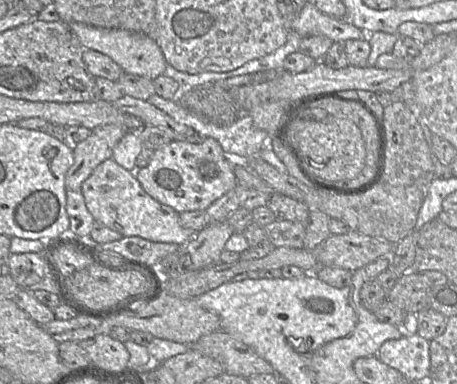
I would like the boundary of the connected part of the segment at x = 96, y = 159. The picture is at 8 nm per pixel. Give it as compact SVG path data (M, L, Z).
M108 124L95 127L88 138L79 142L73 150L73 164L65 176L65 188L71 191L81 191L83 182L92 174L94 169L107 159L112 158L113 149L121 138L130 130L124 125Z

